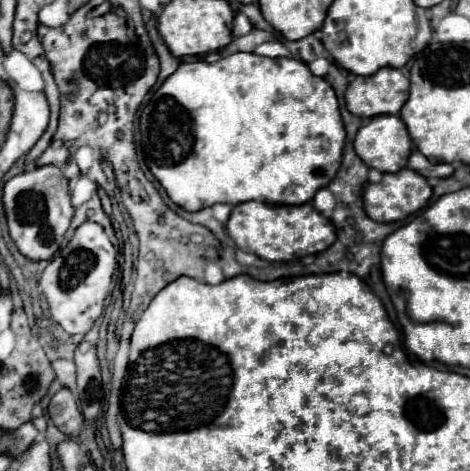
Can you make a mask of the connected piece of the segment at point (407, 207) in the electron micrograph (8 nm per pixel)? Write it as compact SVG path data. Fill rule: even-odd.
M400 169L398 173L386 173L380 183L368 183L364 187L364 211L370 219L388 223L388 221L400 221L406 219L408 215L420 211L422 207L428 205L432 195L430 185L420 173L414 173L412 169Z

